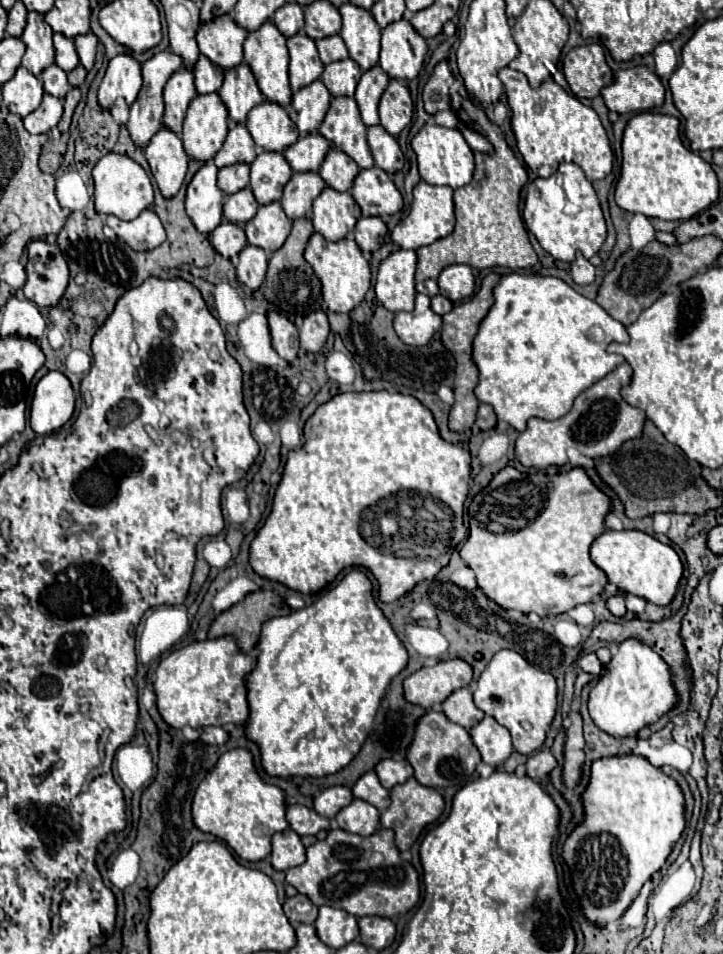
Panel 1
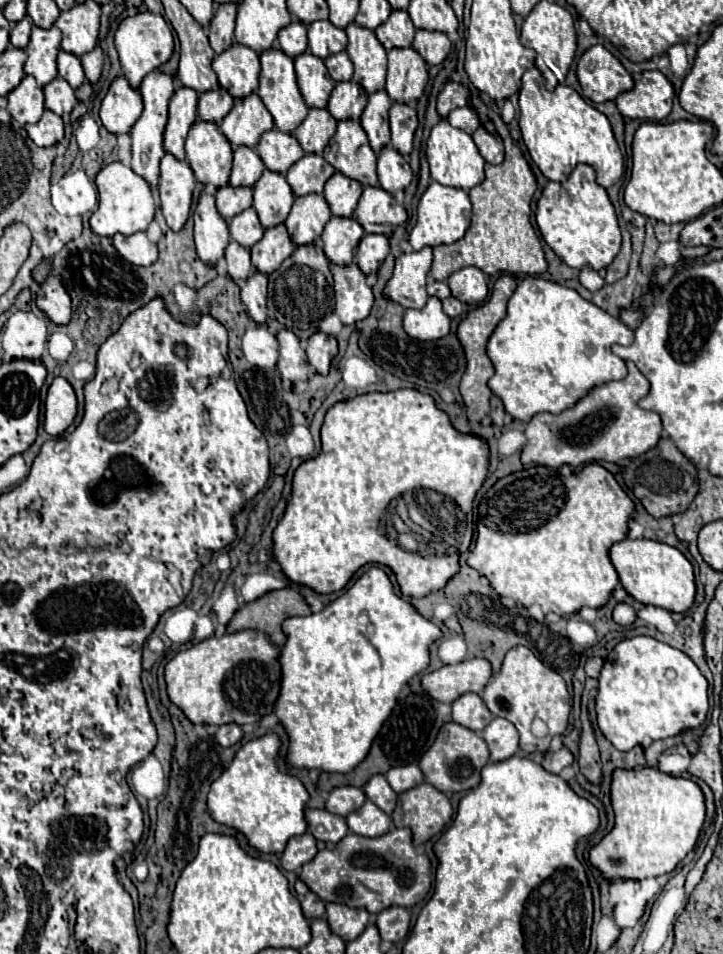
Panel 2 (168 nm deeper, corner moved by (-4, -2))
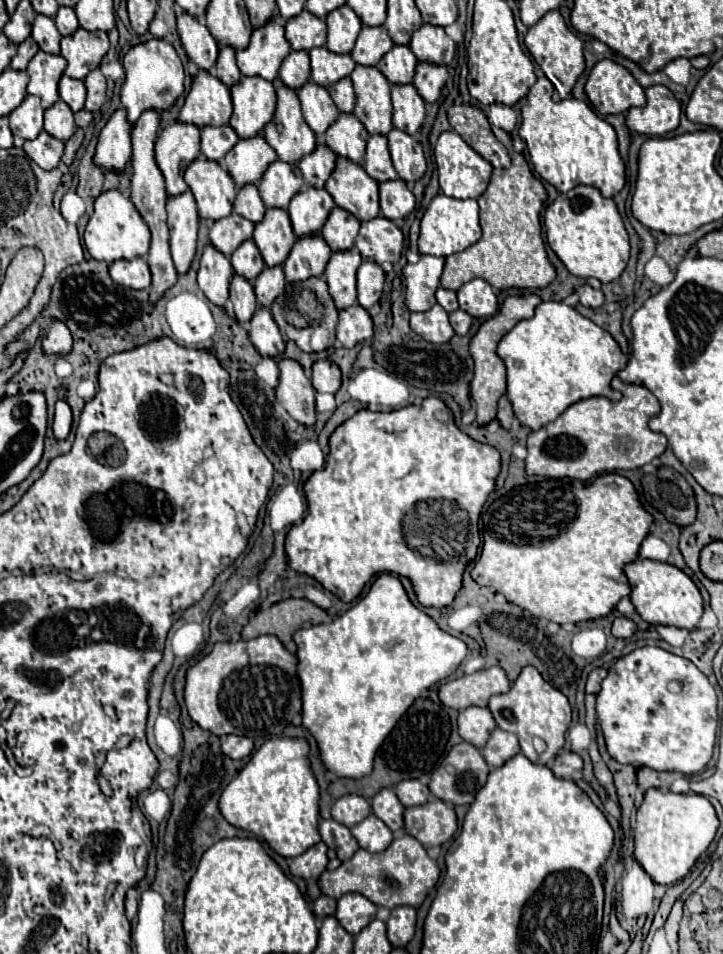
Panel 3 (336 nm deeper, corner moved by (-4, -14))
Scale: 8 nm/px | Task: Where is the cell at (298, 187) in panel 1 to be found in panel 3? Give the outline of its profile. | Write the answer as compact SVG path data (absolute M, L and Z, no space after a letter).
M321 234L297 240L293 252L289 254L289 260L285 260L283 264L285 280L289 284L295 284L313 276L321 276L325 272L329 256L329 246L325 244L325 240L321 240Z

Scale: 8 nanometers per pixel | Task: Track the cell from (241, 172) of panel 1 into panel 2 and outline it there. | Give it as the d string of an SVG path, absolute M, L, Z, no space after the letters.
M221 186L217 190L217 208L225 220L231 220L235 214L243 212L253 204L253 192L247 186Z

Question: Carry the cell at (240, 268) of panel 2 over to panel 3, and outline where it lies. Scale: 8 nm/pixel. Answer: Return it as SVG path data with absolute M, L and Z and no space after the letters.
M233 276L229 290L231 290L229 300L235 308L237 322L241 322L241 324L249 322L257 310L257 298L253 292L253 284L249 284L247 280L241 280L241 276Z

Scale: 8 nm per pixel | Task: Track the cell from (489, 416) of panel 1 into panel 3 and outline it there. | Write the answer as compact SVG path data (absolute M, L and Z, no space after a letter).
M503 396L499 400L499 412L497 412L497 420L501 422L503 428L513 428L517 422L515 422L515 414L513 414L513 408L511 408L511 402L507 396Z

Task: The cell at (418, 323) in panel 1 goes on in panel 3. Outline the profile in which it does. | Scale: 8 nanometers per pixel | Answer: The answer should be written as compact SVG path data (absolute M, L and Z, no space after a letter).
M439 304L429 308L427 312L411 312L411 328L423 340L429 340L435 344L449 342L451 336L455 334L449 324L449 314Z

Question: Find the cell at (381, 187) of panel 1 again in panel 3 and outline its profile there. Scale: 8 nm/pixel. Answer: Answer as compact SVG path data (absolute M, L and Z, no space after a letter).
M377 216L377 220L361 224L355 246L367 260L373 260L377 264L395 264L401 258L403 232L391 220Z

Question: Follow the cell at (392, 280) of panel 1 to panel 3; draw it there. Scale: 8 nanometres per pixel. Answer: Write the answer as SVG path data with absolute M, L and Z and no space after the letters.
M421 256L417 264L407 264L403 268L407 284L407 308L411 312L425 312L437 302L435 290L439 288L443 266L445 258Z

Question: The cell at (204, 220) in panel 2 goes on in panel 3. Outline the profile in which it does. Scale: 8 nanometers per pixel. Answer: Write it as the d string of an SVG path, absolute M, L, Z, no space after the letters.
M205 248L201 258L201 268L197 272L197 282L209 302L219 308L225 308L229 298L229 282L233 278L233 268L221 252L213 252L213 248Z

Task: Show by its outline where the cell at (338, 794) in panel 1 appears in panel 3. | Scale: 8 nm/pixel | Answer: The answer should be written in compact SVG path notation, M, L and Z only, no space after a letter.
M347 794L347 796L341 796L333 804L331 814L333 814L333 820L345 824L347 828L353 828L355 824L359 824L361 820L365 820L371 814L371 804L363 796Z

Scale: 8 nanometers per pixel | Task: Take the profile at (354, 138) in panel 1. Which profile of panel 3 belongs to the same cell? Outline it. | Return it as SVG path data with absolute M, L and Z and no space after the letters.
M337 158L337 168L327 180L325 190L331 194L335 206L359 222L379 216L379 184L373 184L367 172L357 164L349 164L349 160Z

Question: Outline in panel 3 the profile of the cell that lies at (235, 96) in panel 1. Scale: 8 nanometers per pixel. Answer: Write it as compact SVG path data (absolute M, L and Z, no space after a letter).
M261 136L261 140L239 140L233 146L233 152L225 156L223 166L233 178L235 186L243 188L247 184L259 182L269 164L273 164L275 160L277 154L273 152L273 148L269 148L265 138Z

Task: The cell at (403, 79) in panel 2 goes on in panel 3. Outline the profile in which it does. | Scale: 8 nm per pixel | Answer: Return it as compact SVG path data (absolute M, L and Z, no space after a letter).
M411 84L405 88L391 88L393 96L393 126L407 134L417 134L425 120L425 102L417 92L413 92Z

